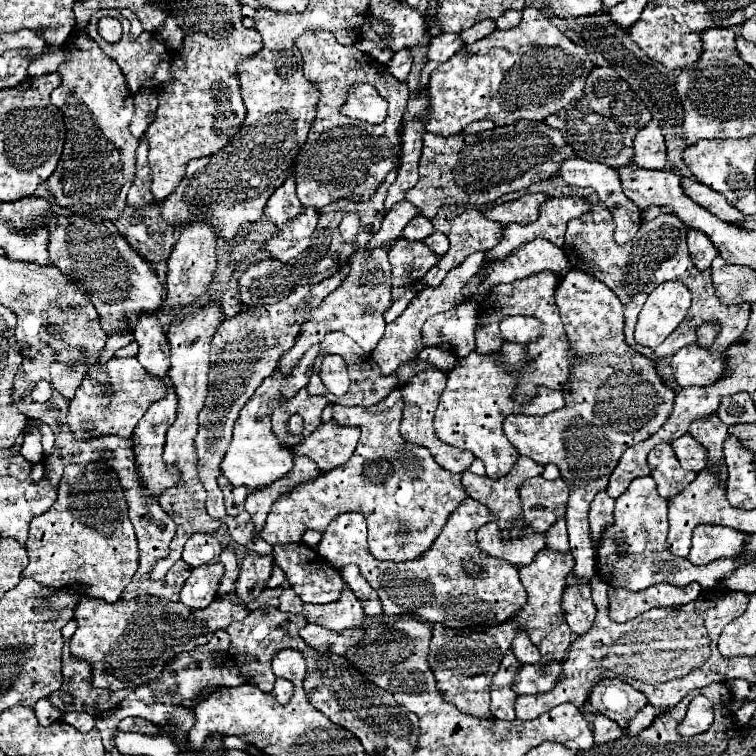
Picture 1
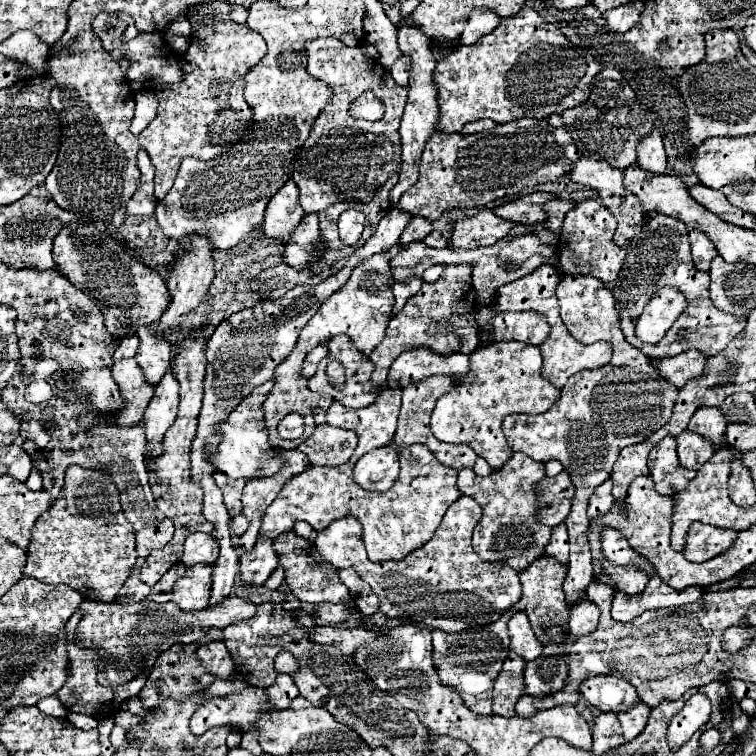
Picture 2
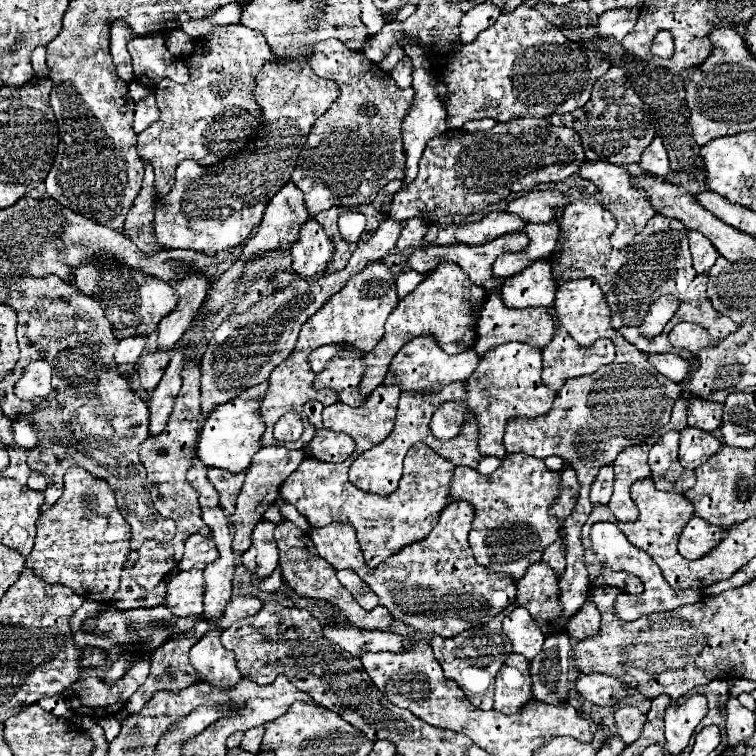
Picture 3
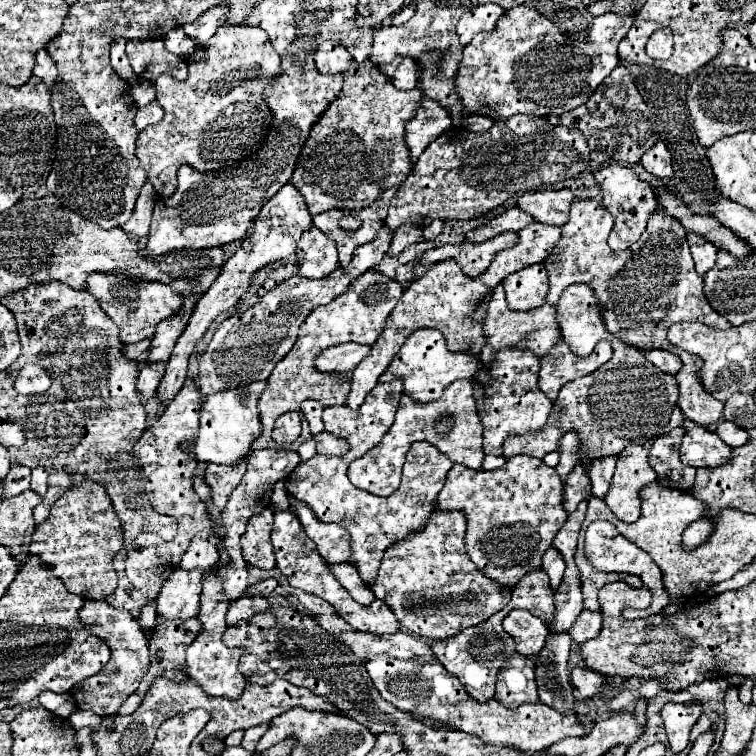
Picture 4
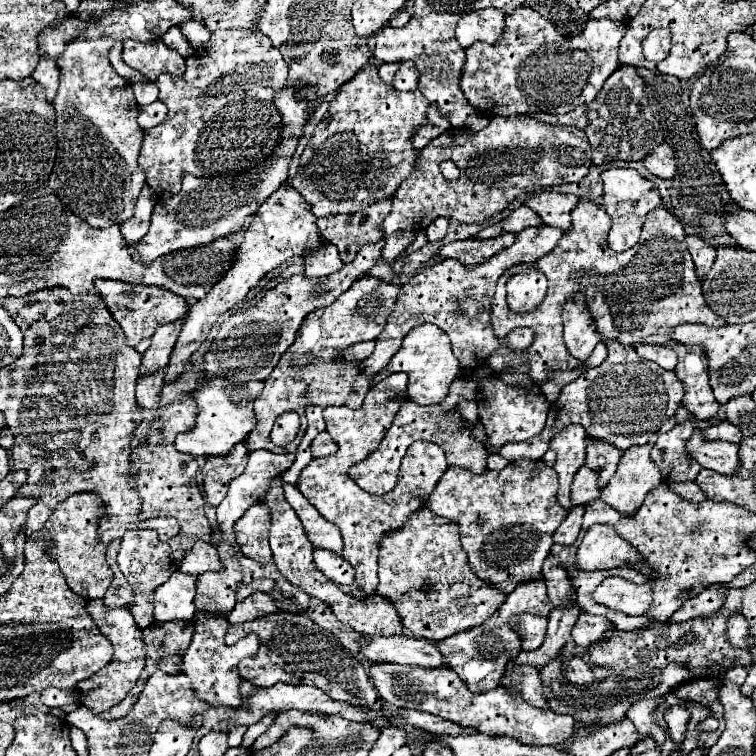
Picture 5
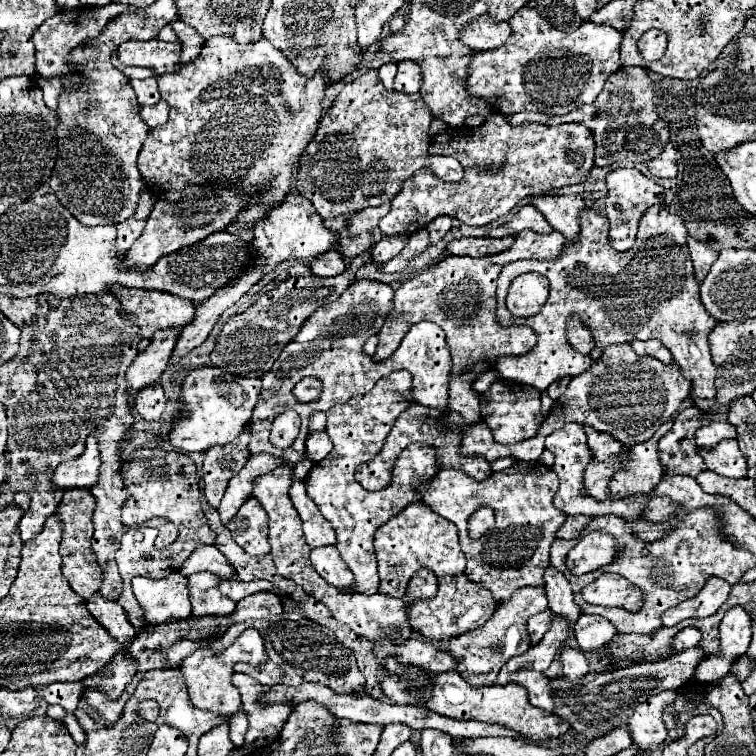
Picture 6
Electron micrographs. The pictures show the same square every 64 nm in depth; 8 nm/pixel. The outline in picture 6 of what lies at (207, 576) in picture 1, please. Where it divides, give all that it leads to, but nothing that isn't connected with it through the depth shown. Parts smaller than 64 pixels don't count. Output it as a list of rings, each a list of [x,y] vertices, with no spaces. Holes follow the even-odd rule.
[[[172,572],[164,580],[138,576],[132,580],[132,590],[146,612],[148,624],[162,624],[192,616],[188,578],[180,572]]]

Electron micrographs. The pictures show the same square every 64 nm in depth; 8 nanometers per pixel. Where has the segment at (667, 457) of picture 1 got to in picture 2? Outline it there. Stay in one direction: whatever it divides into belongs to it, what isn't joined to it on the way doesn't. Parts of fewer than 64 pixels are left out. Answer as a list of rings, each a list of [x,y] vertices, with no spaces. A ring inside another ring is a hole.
[[[666,436],[648,454],[650,476],[656,484],[656,492],[662,496],[674,496],[682,492],[696,472],[680,466],[676,456],[676,438]]]

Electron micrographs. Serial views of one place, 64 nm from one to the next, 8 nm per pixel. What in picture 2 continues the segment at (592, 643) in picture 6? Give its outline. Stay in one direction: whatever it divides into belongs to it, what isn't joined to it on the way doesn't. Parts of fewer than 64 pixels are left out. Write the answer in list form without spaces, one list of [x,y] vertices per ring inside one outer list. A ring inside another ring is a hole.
[[[582,598],[582,602],[578,602],[578,606],[570,606],[570,618],[568,618],[570,634],[576,638],[592,634],[596,630],[598,618],[600,618],[598,606],[594,602],[590,602],[588,598]]]

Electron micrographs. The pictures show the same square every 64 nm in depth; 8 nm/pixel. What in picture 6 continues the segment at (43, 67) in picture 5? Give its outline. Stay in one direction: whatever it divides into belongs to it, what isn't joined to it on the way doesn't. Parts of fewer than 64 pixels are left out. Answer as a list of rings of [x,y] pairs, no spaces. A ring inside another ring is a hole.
[[[36,74],[38,78],[38,84],[44,92],[44,102],[50,110],[56,110],[58,108],[58,96],[62,92],[62,84],[60,84],[60,78],[54,76],[54,78],[42,78],[40,74]]]

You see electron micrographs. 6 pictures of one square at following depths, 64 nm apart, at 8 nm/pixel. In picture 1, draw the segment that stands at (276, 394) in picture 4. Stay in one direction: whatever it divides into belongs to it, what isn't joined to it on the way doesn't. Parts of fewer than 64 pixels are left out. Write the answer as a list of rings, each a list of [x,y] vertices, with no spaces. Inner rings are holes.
[[[386,248],[354,250],[354,256],[350,256],[348,278],[344,278],[342,286],[338,286],[338,290],[330,292],[324,298],[324,302],[314,310],[314,314],[310,314],[310,318],[300,326],[300,334],[298,334],[294,346],[284,354],[284,360],[302,358],[302,354],[310,346],[324,340],[324,336],[330,332],[344,332],[352,340],[356,340],[364,352],[372,352],[386,328],[384,312],[390,306],[390,290],[392,290],[392,286],[390,286],[388,250]],[[302,388],[294,398],[282,400],[278,404],[278,408],[274,410],[274,414],[272,414],[272,426],[274,426],[276,436],[282,442],[290,444],[290,446],[294,446],[296,442],[300,442],[300,438],[310,436],[322,424],[322,410],[326,408],[326,404],[328,404],[326,398],[308,396],[306,388]],[[292,414],[302,416],[302,420],[304,420],[302,434],[290,434],[290,432],[286,432],[286,422],[290,420]]]

